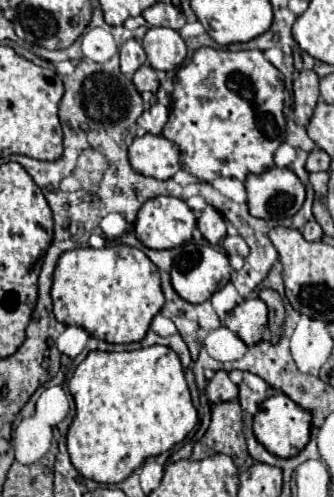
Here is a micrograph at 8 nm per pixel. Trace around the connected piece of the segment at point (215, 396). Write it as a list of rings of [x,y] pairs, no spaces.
[[[224,370],[216,372],[214,378],[208,382],[206,386],[206,394],[210,402],[228,402],[228,400],[236,400],[238,398],[238,386],[230,382],[228,374]]]

